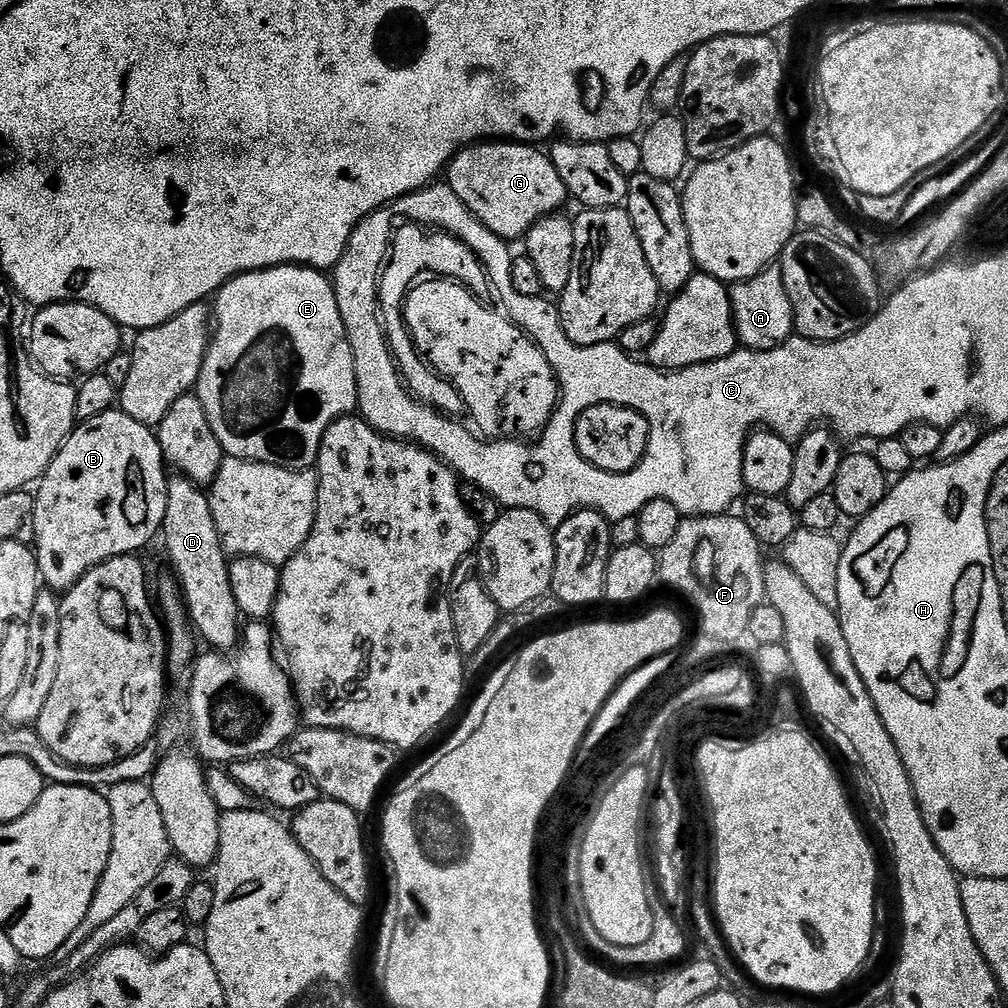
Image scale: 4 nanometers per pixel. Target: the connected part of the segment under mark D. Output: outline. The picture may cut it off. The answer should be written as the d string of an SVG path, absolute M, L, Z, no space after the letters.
M179 474L168 478L163 540L195 635L199 639L201 636L208 643L207 647L217 652L235 648L242 639L242 617L230 586L230 557L220 541L218 526L214 526L214 510L210 510L208 492Z

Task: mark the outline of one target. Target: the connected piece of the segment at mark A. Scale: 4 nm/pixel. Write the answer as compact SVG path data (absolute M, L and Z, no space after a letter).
M769 266L749 280L735 281L729 287L728 297L732 303L736 339L747 351L769 352L793 339L796 326L794 310L790 306L790 294L786 294L779 266Z

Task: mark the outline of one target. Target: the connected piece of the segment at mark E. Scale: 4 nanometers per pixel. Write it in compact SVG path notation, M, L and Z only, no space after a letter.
M281 264L278 268L264 268L260 272L244 272L223 284L220 291L216 293L214 331L208 342L208 352L204 355L204 364L200 367L200 381L196 383L195 391L206 410L206 418L210 418L210 426L214 434L218 434L218 442L231 459L256 460L259 464L273 464L295 472L311 469L320 453L320 443L326 430L341 416L357 411L360 395L356 389L354 354L348 331L342 322L342 314L338 310L338 298L333 281L329 277L327 280L324 276L327 275L315 268L306 268L298 264Z

